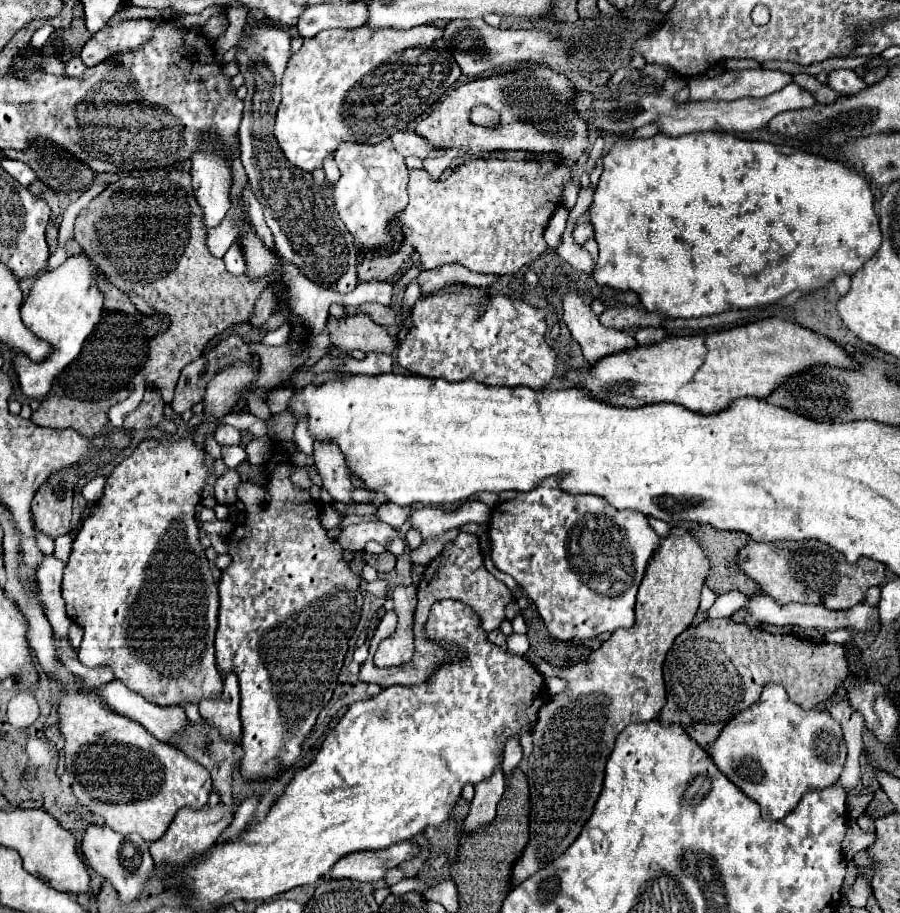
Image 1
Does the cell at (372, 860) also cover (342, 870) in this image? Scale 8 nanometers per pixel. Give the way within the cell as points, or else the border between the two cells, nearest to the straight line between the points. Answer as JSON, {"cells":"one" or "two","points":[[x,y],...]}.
{"cells":"one","points":[[359,872]]}

